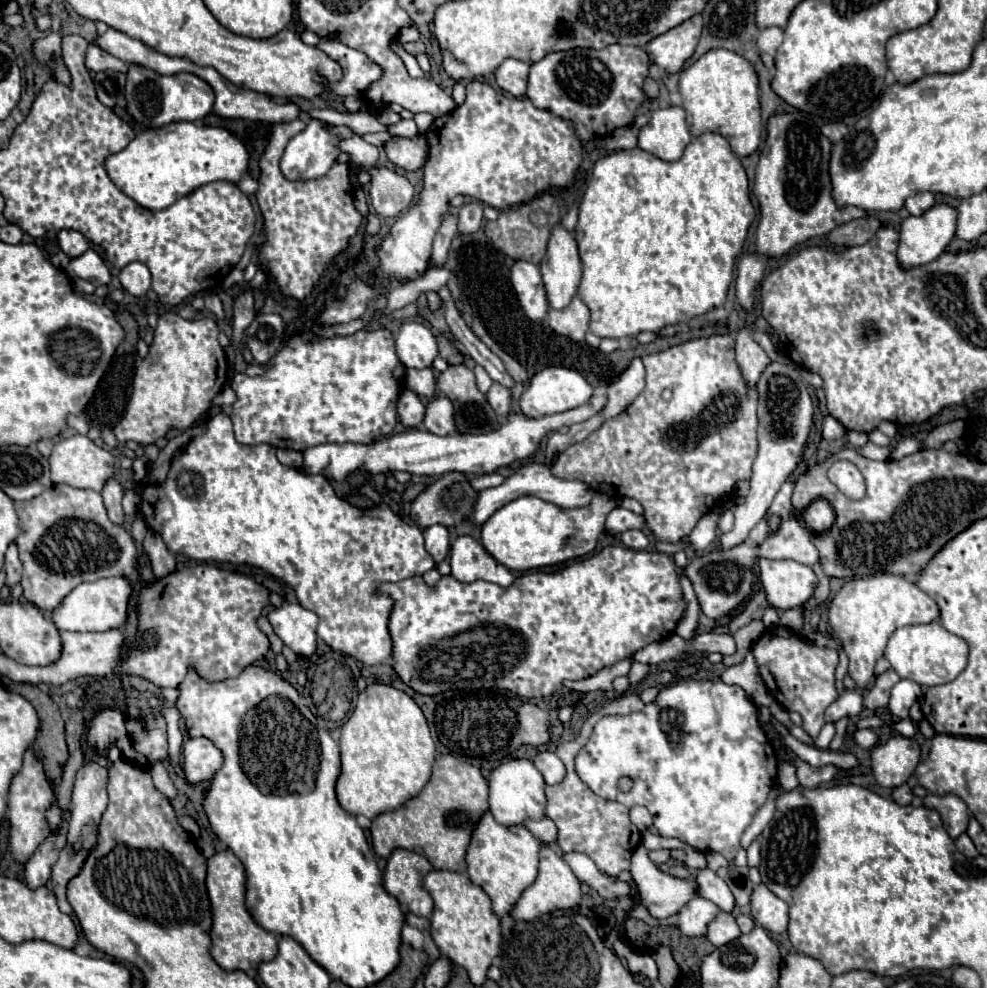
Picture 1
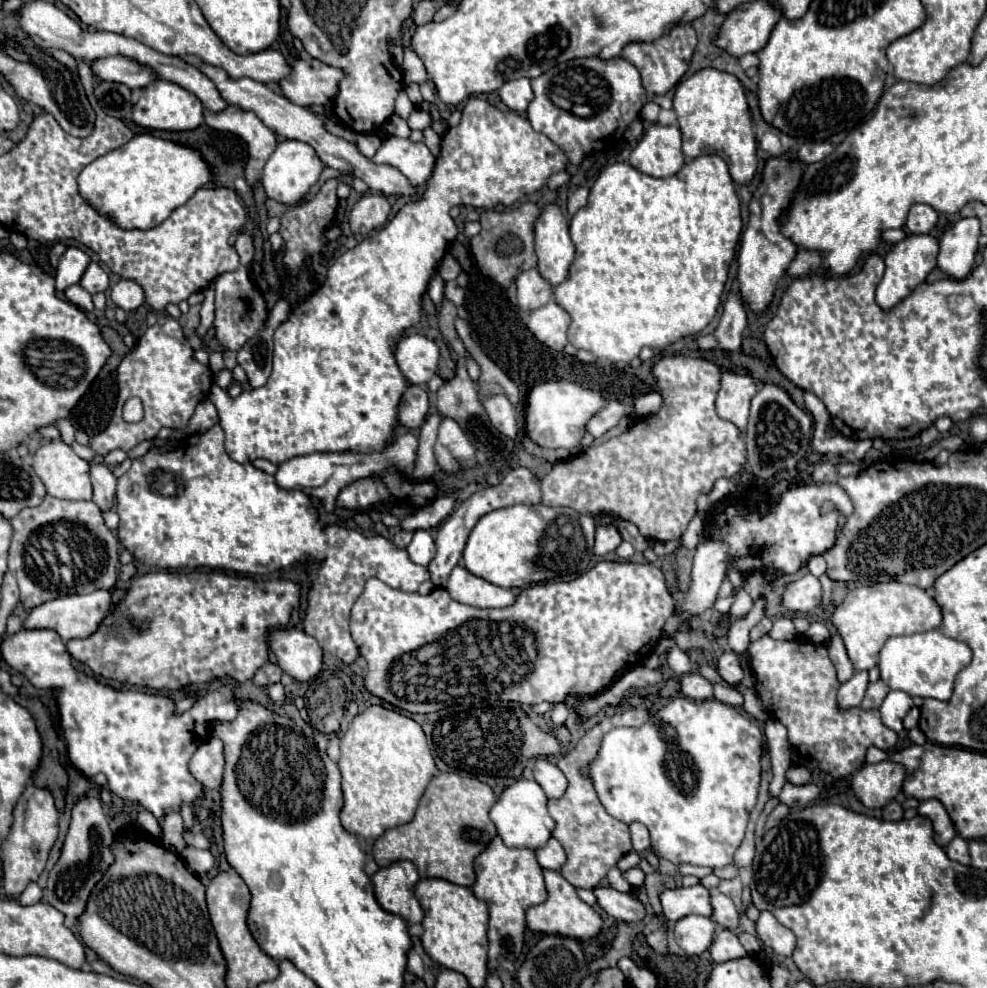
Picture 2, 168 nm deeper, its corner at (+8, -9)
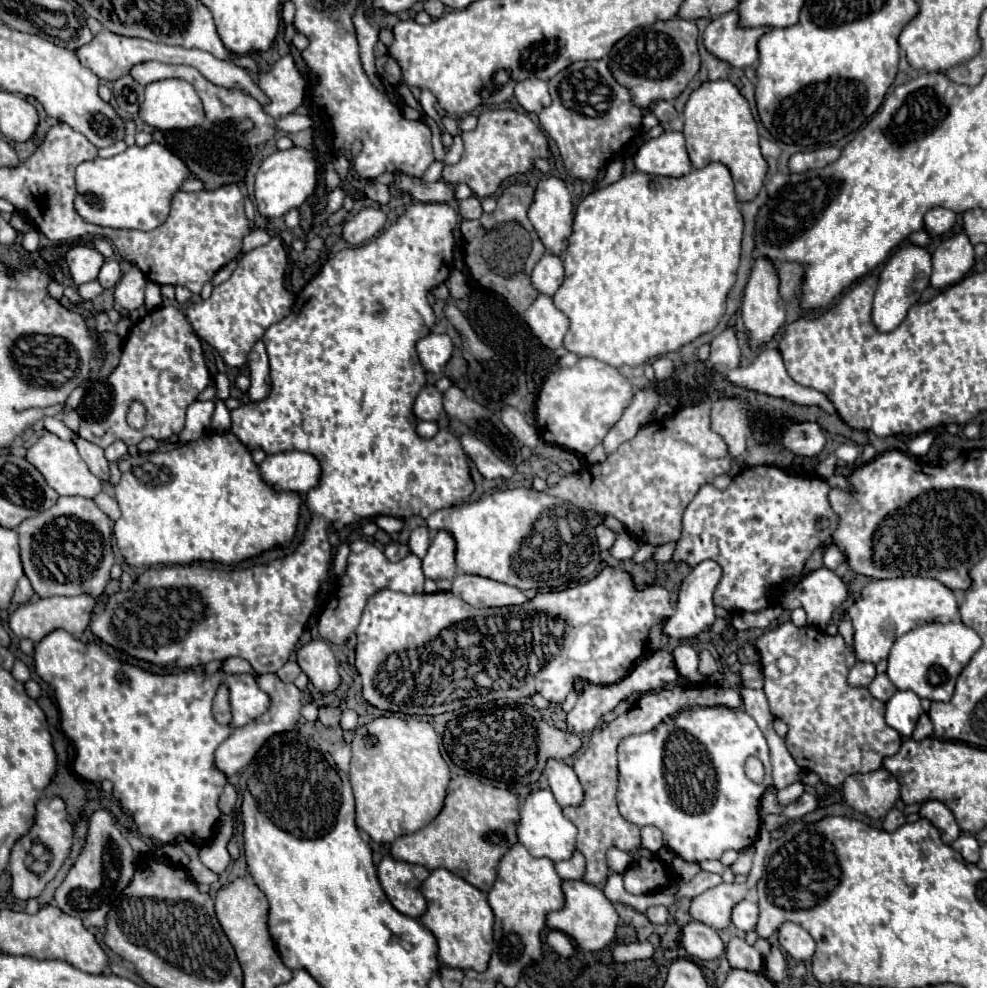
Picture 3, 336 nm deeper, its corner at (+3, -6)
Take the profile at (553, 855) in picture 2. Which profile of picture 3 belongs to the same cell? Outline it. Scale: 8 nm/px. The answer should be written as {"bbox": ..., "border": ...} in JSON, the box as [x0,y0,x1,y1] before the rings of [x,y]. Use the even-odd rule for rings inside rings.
{"bbox":[554,852,584,880],"border":[[[574,852],[570,860],[554,862],[554,868],[562,880],[580,880],[584,872],[584,856],[580,852]]]}

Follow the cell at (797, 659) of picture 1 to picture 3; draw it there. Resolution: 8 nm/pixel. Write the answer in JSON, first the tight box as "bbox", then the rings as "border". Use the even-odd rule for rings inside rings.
{"bbox":[756,622,902,786],"border":[[[784,622],[772,630],[766,630],[756,640],[756,648],[764,672],[764,694],[770,702],[770,712],[788,724],[786,746],[802,770],[814,770],[824,784],[840,786],[846,776],[878,770],[882,766],[882,758],[898,752],[902,736],[884,722],[884,702],[874,700],[866,688],[850,688],[846,682],[848,670],[856,662],[856,656],[848,650],[840,634],[828,636],[812,626],[796,628],[792,622]],[[780,656],[796,658],[798,666],[792,674],[778,670],[776,660]]]}

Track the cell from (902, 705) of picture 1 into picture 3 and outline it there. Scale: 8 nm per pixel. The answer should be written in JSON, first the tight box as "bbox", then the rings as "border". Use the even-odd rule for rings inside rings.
{"bbox":[886,690,922,738],"border":[[[898,690],[886,702],[886,722],[894,730],[898,730],[904,738],[908,738],[922,714],[920,698],[910,690]]]}

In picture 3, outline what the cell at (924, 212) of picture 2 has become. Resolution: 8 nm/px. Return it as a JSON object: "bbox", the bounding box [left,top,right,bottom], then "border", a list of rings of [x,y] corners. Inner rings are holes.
{"bbox":[924,206,956,236],"border":[[[936,206],[936,208],[926,212],[926,216],[924,216],[924,230],[930,232],[930,234],[940,236],[940,234],[948,232],[954,222],[956,222],[956,214],[952,210]]]}

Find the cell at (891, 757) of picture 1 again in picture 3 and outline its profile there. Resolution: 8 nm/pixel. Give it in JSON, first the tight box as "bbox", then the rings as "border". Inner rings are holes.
{"bbox":[844,768,900,818],"border":[[[884,768],[848,776],[844,782],[846,804],[870,818],[884,818],[900,796],[898,780]]]}

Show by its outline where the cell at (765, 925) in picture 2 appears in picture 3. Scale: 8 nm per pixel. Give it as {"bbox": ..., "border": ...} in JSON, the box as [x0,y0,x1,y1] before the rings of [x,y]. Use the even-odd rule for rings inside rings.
{"bbox":[778,922,814,960],"border":[[[784,922],[778,928],[778,942],[780,946],[794,958],[794,960],[810,960],[814,954],[814,940],[812,936],[794,922]]]}

